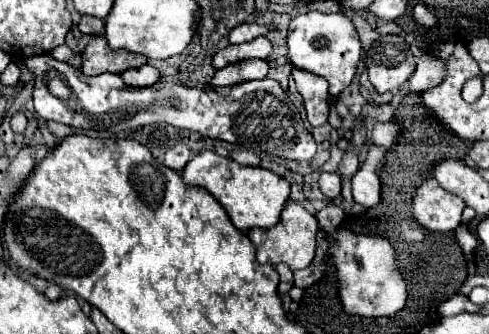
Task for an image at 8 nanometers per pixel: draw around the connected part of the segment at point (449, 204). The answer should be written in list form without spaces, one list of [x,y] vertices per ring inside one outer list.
[[[429,178],[413,192],[413,218],[431,232],[451,232],[461,224],[465,202],[445,192],[435,178]]]

